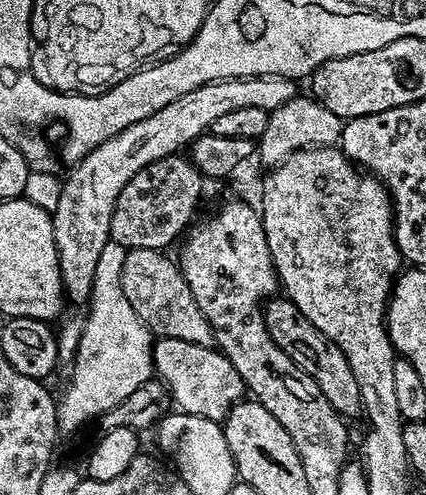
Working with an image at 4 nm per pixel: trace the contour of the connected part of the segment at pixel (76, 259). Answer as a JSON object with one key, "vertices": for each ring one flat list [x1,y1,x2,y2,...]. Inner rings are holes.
{"vertices":[[275,74,204,82,193,88,193,92,185,92,185,96,173,100,173,104,165,104,165,108,153,112,153,116,129,124,129,128,117,132,117,136,105,140,105,144,93,148,81,161,74,163,70,167,71,175,59,190,59,199,51,214,59,257,59,278,63,281,66,301,83,307,90,303,97,260,105,244,111,241,111,221,117,196,121,196,121,188,125,188,141,168,170,154,179,154,182,146,183,149,190,147,191,141,208,133,225,112,237,112,237,108,261,108,270,112,281,108,281,104,289,104,289,100,297,96,295,86,296,79]]}

